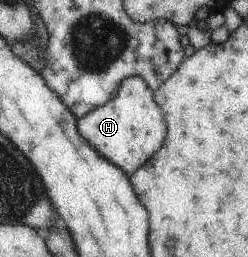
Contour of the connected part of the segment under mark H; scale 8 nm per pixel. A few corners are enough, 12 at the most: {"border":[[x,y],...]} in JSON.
{"border":[[140,76],[78,120],[128,175],[161,146],[165,117]]}

